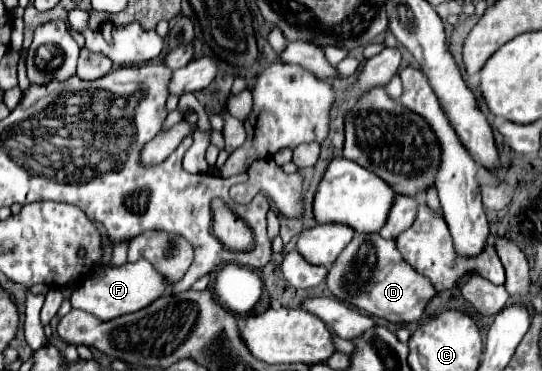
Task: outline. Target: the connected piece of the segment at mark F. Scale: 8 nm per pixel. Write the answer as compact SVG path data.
M137 261L137 263L125 263L123 267L103 269L95 273L93 277L85 277L81 285L73 289L71 305L73 309L87 311L95 315L99 321L111 321L115 317L121 317L125 313L139 311L153 303L159 295L165 293L165 281L163 277L149 265L149 261Z

